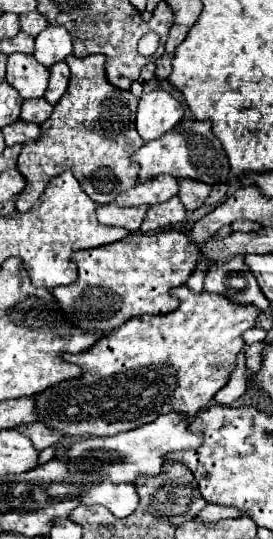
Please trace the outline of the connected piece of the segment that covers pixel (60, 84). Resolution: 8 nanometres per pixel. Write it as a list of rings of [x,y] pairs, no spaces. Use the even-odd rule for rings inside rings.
[[[57,62],[55,66],[49,68],[51,78],[49,78],[49,88],[45,92],[45,100],[51,104],[57,104],[59,98],[63,96],[63,92],[67,90],[69,84],[69,66],[65,62]]]

